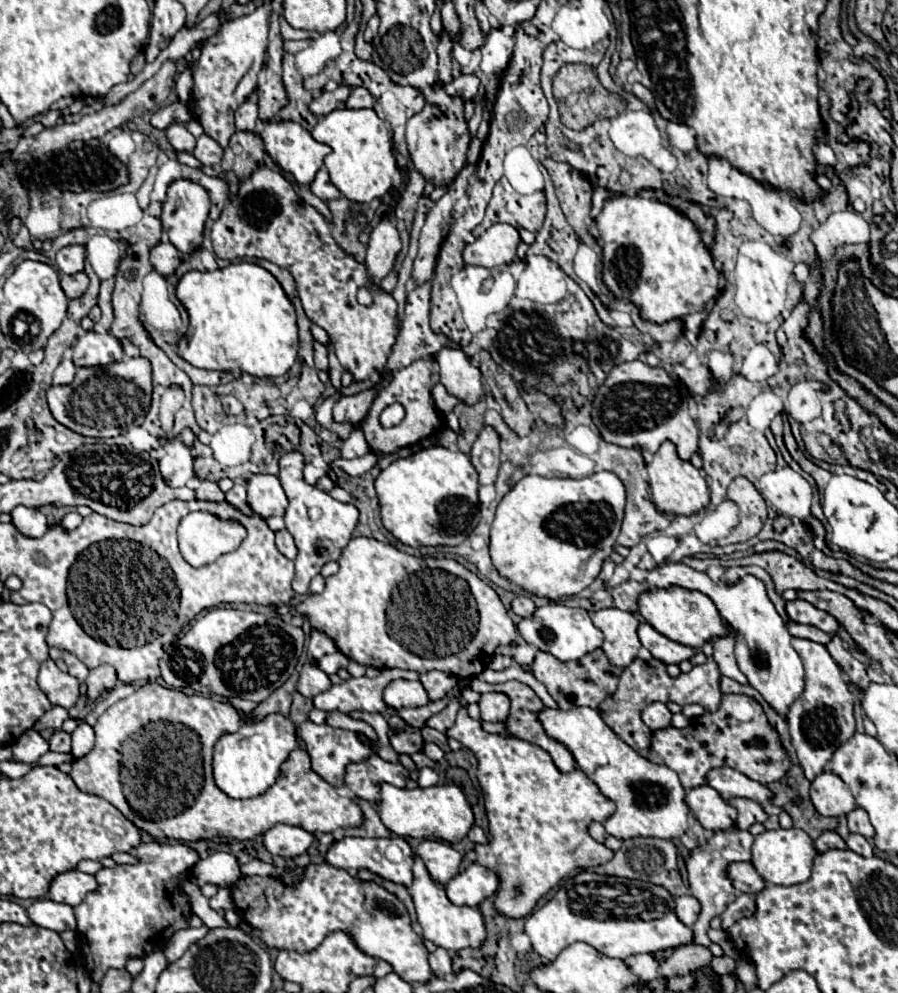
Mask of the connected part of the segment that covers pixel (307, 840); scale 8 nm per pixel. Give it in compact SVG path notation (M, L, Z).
M275 825L273 829L263 833L263 843L271 855L281 855L291 859L305 855L307 849L313 845L313 841L315 841L313 833L293 825Z

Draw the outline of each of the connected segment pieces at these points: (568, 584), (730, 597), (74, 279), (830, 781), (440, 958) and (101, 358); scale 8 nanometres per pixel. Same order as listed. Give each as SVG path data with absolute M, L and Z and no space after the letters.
M599 471L583 479L559 479L525 475L517 481L497 507L495 521L491 525L491 559L497 571L509 581L521 585L525 591L557 601L561 597L573 597L593 583L599 575L603 561L615 547L625 509L625 485L611 471Z
M665 563L661 567L649 569L645 575L645 583L655 589L669 589L671 585L675 585L707 595L715 603L723 621L735 629L735 657L741 673L781 717L787 715L805 687L805 673L797 651L791 647L791 635L787 633L785 621L775 611L773 603L767 597L765 585L759 579L747 575L737 585L717 585L709 579L707 573L699 573L683 563Z
M83 271L75 275L61 273L59 279L61 279L61 289L67 295L67 299L79 299L87 291L87 285L89 285L89 277Z
M821 773L811 783L811 801L823 817L843 817L857 805L849 787L835 773Z
M437 947L433 953L429 953L429 965L435 973L435 977L445 977L445 975L451 975L451 955L449 951Z
M87 331L73 345L73 363L77 367L105 367L123 359L123 347L111 333Z

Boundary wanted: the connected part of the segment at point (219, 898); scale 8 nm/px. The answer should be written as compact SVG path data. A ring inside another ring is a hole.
M219 889L219 893L209 899L209 903L211 903L211 909L213 909L213 911L235 909L235 903L233 903L233 899L231 899L231 891L229 891L229 889Z

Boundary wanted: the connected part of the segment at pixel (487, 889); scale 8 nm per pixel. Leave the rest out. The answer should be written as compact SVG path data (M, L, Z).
M471 863L465 871L455 875L447 885L447 897L453 905L477 907L481 901L491 897L499 887L499 879L493 871Z

